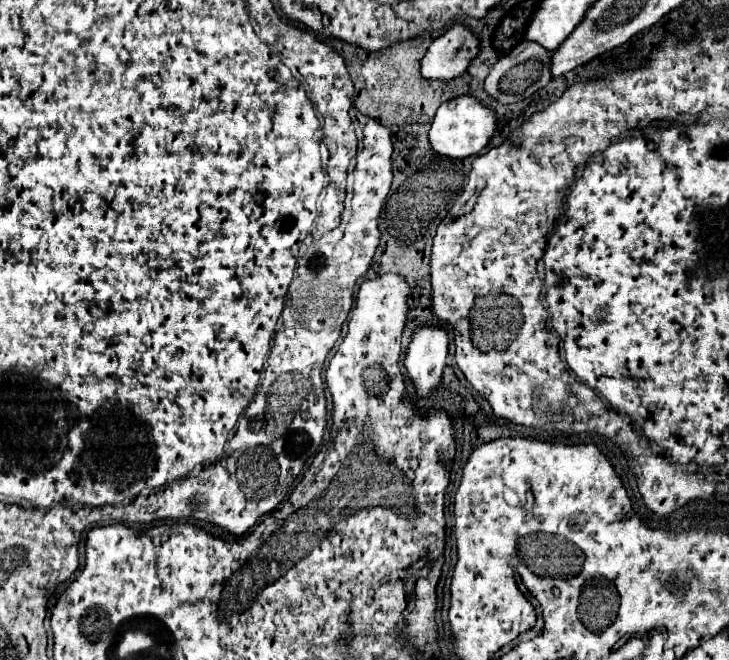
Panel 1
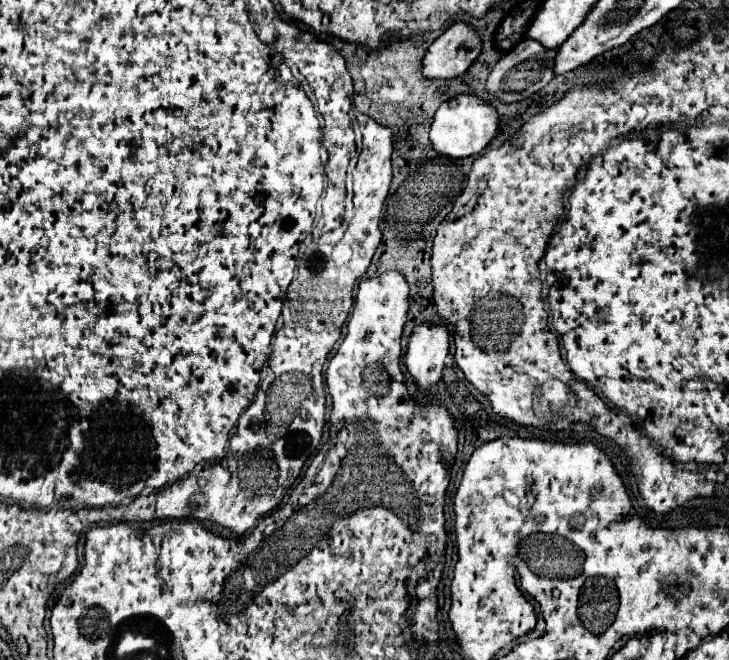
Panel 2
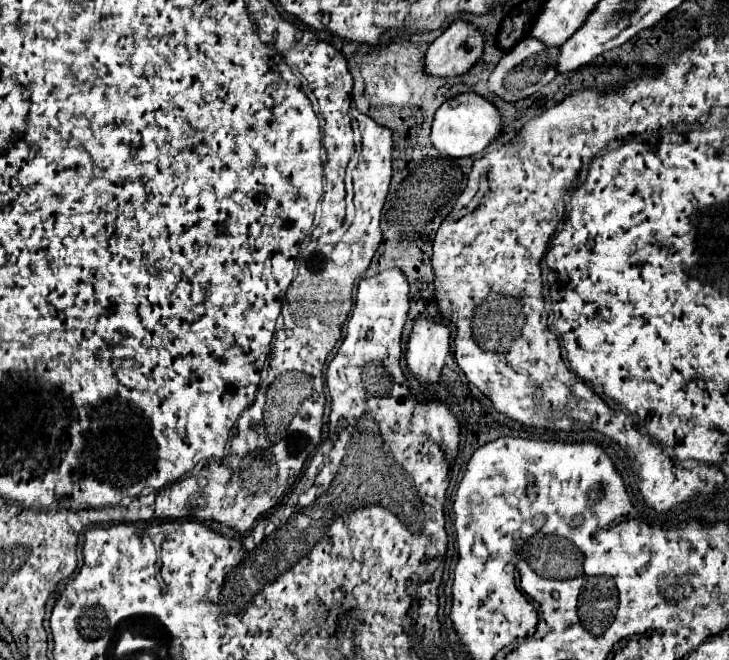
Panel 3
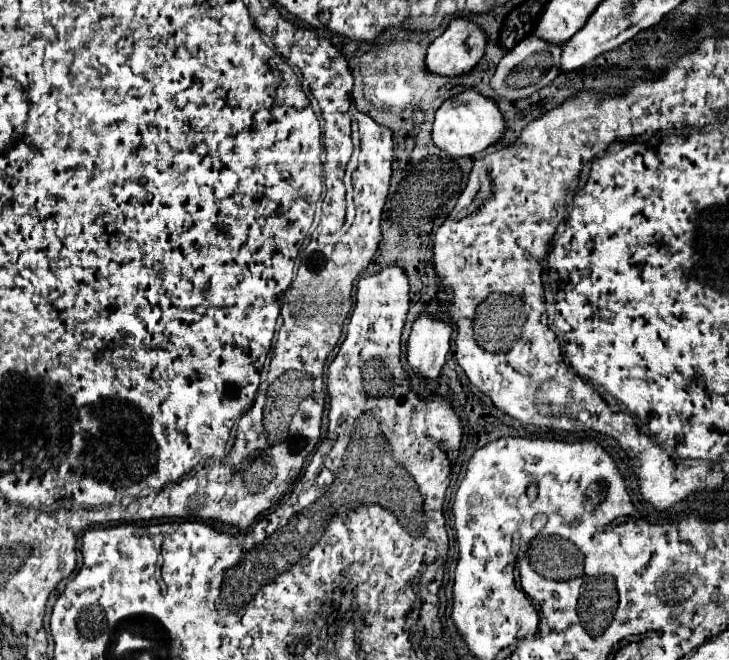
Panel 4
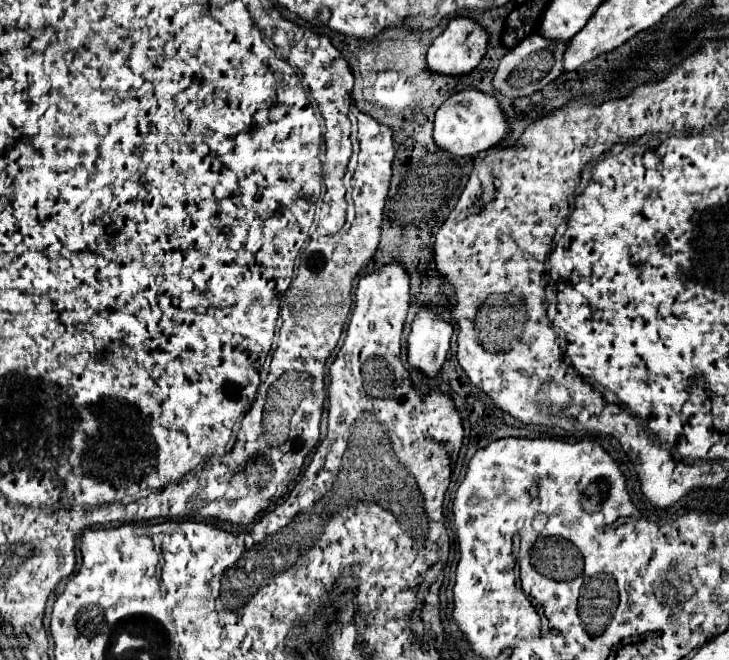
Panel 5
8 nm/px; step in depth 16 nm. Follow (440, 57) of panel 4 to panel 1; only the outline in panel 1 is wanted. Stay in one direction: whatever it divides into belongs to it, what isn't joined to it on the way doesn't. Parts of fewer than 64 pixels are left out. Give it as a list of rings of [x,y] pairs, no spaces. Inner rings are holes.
[[[454,24],[428,46],[420,62],[420,74],[426,80],[452,80],[468,68],[478,48],[478,38],[462,24]]]

